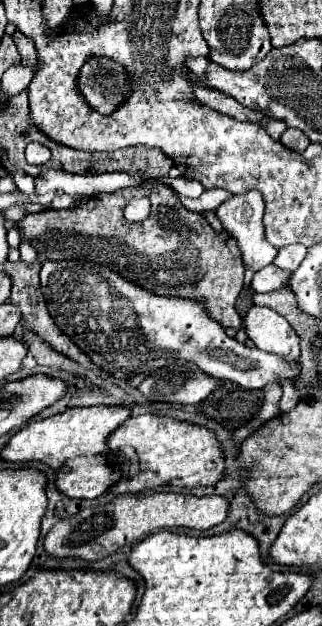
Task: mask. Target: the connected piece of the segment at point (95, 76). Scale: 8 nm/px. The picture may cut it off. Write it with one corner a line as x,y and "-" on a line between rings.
105,57
85,61
77,75
77,91
101,115
111,115
131,93
129,73
121,63

